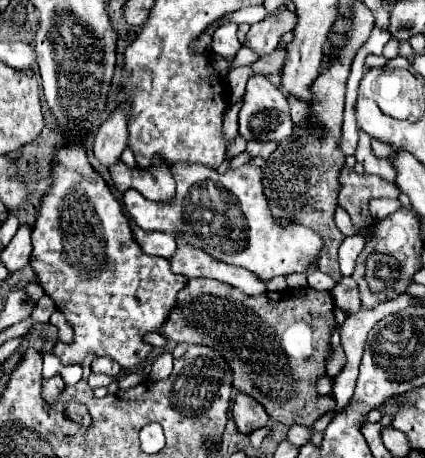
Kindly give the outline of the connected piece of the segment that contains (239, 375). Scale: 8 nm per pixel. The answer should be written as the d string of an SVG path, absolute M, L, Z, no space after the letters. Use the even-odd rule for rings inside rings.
M188 280L186 286L178 292L176 304L170 310L166 322L158 330L166 340L186 342L186 344L204 344L218 350L228 362L234 372L234 388L258 400L270 418L282 424L300 424L310 426L314 424L324 412L334 410L336 402L330 396L316 394L316 378L326 372L324 364L330 354L330 332L334 328L334 300L330 292L318 292L312 288L292 290L286 288L282 292L264 292L260 296L246 296L238 288L222 284L218 280ZM304 326L306 336L288 334L290 328Z

